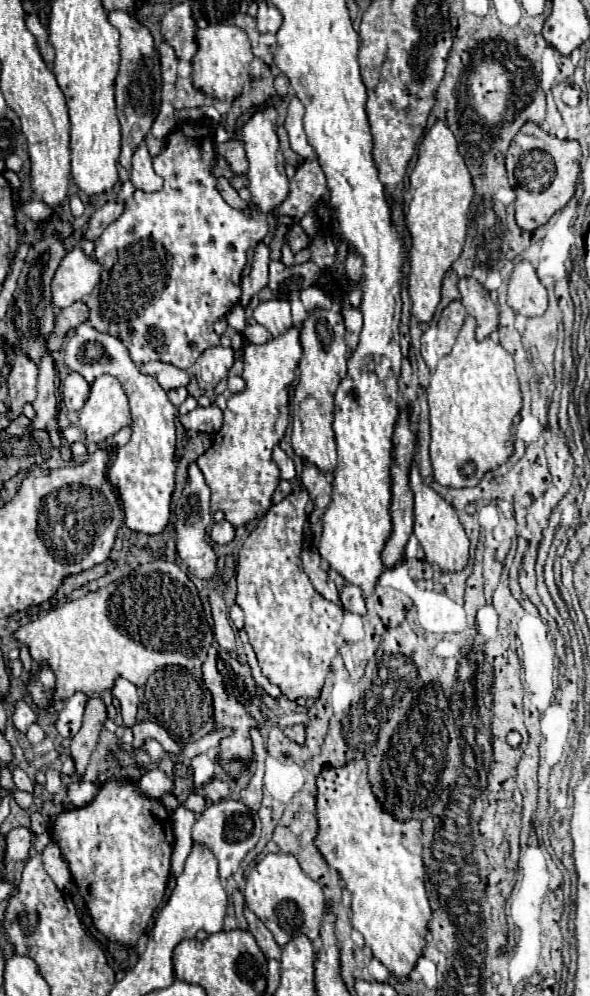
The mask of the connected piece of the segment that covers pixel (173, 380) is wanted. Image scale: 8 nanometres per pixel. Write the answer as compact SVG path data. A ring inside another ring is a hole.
M151 361L151 363L145 363L139 367L139 371L143 375L151 375L159 381L159 385L165 389L165 391L171 391L171 389L177 389L177 387L185 387L189 383L189 373L183 371L183 369L177 369L177 367L171 367L169 363L159 363L159 361Z

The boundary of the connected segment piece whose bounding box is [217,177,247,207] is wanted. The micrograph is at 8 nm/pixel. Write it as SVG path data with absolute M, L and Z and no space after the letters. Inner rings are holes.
M219 177L217 189L219 189L219 193L223 195L223 199L225 199L229 205L233 203L233 207L247 207L247 203L243 203L243 201L239 199L237 191L235 191L233 187L227 187L227 181L225 181L225 177Z

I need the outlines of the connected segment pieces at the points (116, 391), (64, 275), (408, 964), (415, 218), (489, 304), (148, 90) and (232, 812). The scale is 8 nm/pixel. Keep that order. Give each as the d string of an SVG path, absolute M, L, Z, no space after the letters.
M101 375L91 385L91 395L79 413L79 425L87 441L103 443L131 423L127 395L111 375Z
M79 247L69 251L51 281L51 295L55 307L71 307L75 301L83 301L99 283L101 267L95 259L89 259Z
M353 759L343 767L325 769L317 775L317 819L319 829L313 843L327 865L343 877L345 887L351 893L353 927L363 935L365 945L371 949L373 957L379 959L391 971L391 975L405 979L421 955L427 923L431 919L431 907L425 893L425 869L421 859L421 821L399 821L393 813L383 809L367 777L367 759Z
M437 121L419 145L417 165L409 175L409 207L405 223L411 235L409 295L411 313L419 323L429 323L441 299L441 279L461 255L467 231L467 211L473 199L471 175L457 151L457 141L445 123Z
M463 277L457 283L461 293L461 303L469 315L477 319L477 339L489 337L493 329L497 329L497 307L489 297L489 291L477 283L473 277Z
M113 11L109 15L109 23L117 27L121 33L121 65L119 75L115 79L115 101L117 101L117 117L121 123L121 155L119 163L127 171L131 169L131 155L139 147L139 143L149 133L155 115L159 113L161 103L161 83L159 83L159 55L153 45L151 33L137 23L135 17L125 11Z
M225 799L225 801L209 805L201 813L197 823L193 825L193 841L205 843L213 851L213 855L219 861L219 877L221 879L231 877L239 869L243 857L257 845L259 835L261 835L261 821L259 821L257 813L251 811L245 803L233 801L233 799Z

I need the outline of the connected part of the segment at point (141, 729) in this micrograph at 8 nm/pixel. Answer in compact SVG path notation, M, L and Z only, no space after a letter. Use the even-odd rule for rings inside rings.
M153 721L135 723L135 741L133 741L133 745L141 745L147 739L157 739L167 751L173 751L173 753L177 753L181 749L181 745L175 743L161 725L157 725Z

